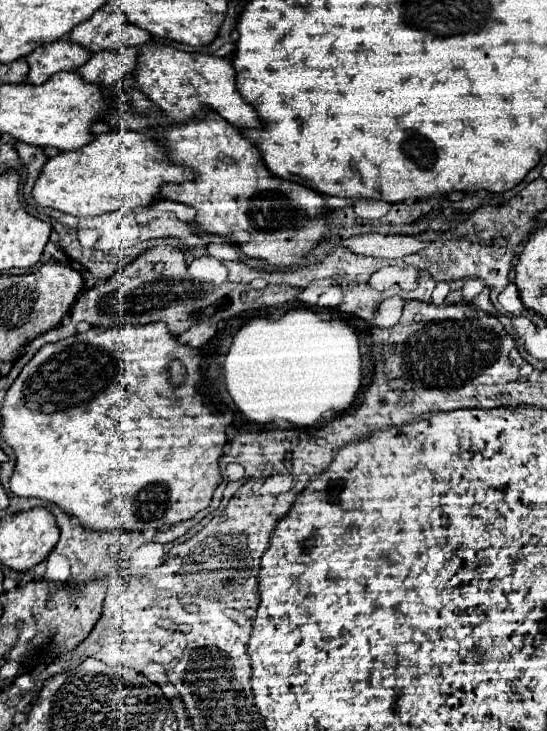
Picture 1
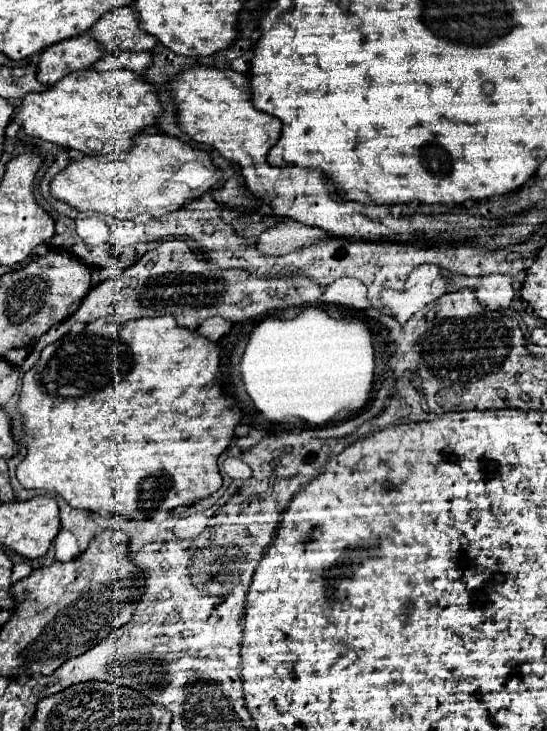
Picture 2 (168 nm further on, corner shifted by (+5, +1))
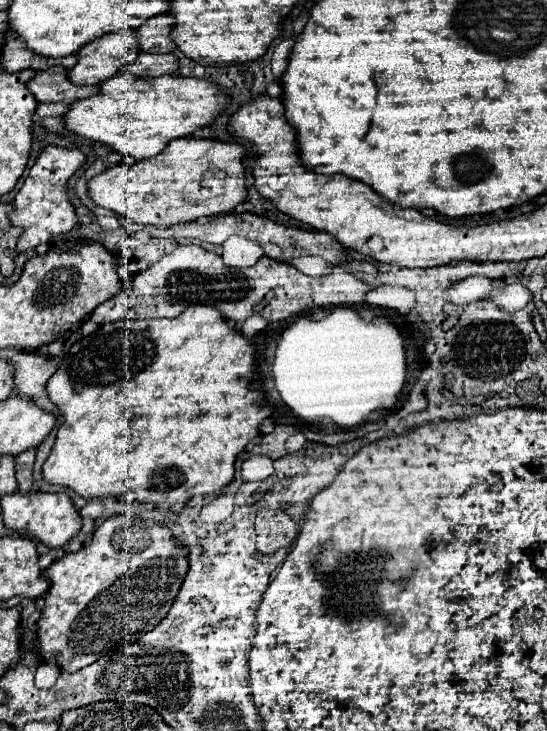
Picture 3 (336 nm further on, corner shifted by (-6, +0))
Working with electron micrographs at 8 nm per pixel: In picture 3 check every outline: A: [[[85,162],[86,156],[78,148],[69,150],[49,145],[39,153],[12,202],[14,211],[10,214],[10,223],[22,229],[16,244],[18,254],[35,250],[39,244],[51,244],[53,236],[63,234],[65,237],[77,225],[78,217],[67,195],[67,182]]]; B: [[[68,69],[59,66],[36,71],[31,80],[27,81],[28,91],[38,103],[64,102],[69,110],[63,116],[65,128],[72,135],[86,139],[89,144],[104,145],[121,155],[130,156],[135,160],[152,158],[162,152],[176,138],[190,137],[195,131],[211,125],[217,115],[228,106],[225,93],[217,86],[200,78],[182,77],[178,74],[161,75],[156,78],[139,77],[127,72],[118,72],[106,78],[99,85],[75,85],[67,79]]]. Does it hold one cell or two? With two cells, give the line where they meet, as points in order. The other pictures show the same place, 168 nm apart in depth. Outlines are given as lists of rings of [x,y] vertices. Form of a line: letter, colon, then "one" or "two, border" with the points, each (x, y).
A: one
B: two, border (98, 85), (97, 90), (92, 95), (75, 99), (68, 104)

